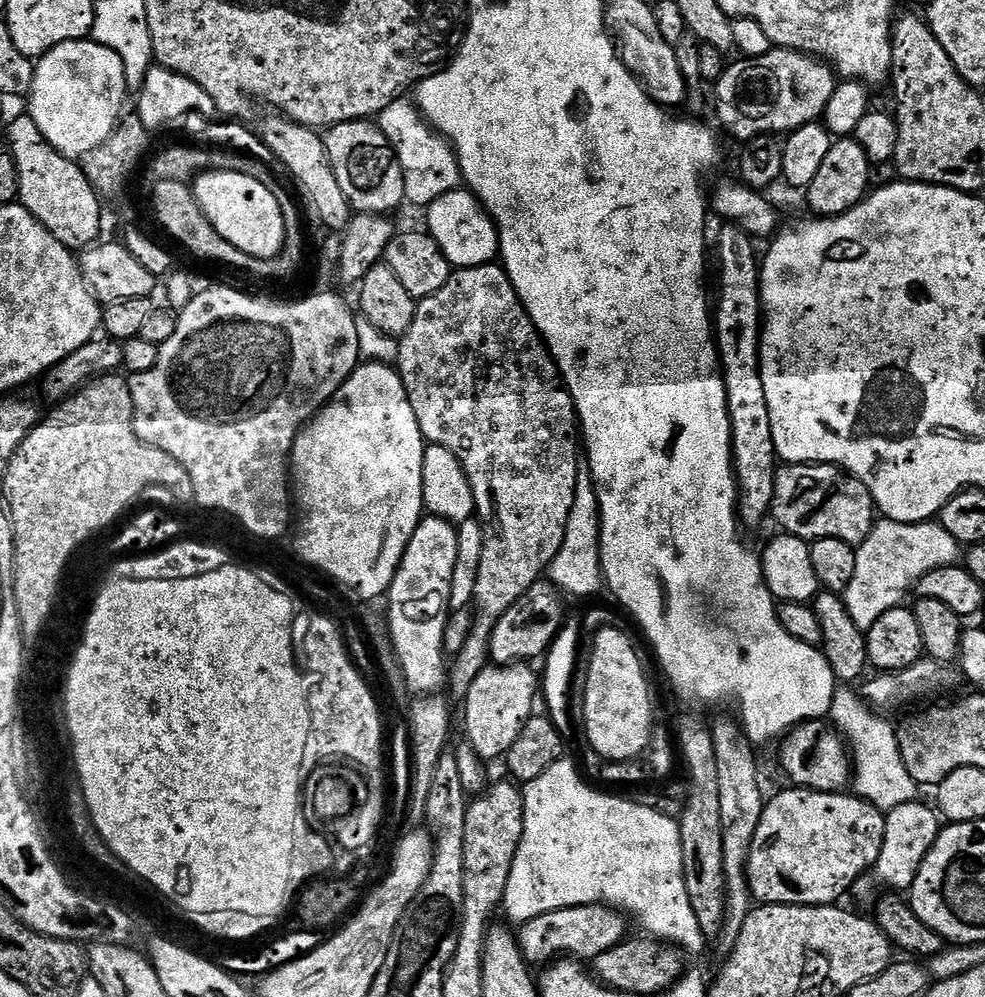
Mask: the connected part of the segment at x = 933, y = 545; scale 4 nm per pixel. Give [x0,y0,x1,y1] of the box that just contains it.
[842,518,962,630]

